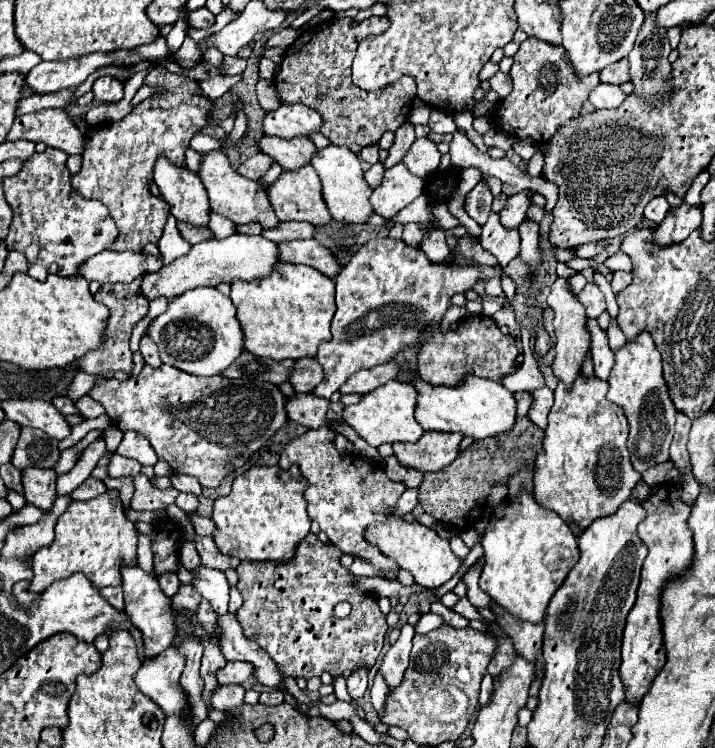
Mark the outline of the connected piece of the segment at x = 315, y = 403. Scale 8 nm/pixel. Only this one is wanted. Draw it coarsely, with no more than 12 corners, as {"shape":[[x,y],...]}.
{"shape":[[313,394],[289,398],[289,420],[333,428],[329,400]]}

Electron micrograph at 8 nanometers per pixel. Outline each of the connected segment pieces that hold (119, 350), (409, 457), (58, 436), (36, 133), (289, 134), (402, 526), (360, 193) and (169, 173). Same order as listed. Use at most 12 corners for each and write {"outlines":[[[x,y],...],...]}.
{"outlines":[[[105,284],[95,300],[109,308],[107,340],[79,368],[133,370],[131,332],[147,316],[149,298],[131,284]],[[425,432],[393,444],[401,466],[439,472],[459,454],[461,434]],[[5,400],[5,416],[55,440],[71,424],[47,400]],[[65,110],[17,116],[6,140],[81,154],[81,130]],[[301,104],[269,112],[267,136],[299,138],[321,130],[321,116]],[[413,518],[371,524],[365,538],[435,590],[463,560]],[[345,146],[317,150],[311,166],[331,216],[371,218],[371,186]],[[161,158],[153,180],[175,220],[207,226],[211,208],[197,174]]]}

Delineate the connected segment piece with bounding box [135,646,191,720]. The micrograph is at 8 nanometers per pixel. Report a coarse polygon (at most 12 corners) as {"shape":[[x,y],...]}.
{"shape":[[173,648],[145,660],[137,688],[165,716],[191,718],[181,688],[183,656]]}

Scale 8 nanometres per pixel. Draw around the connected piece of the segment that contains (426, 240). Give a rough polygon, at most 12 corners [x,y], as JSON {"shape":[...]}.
{"shape":[[441,228],[427,230],[421,250],[431,262],[445,262],[449,246]]}

